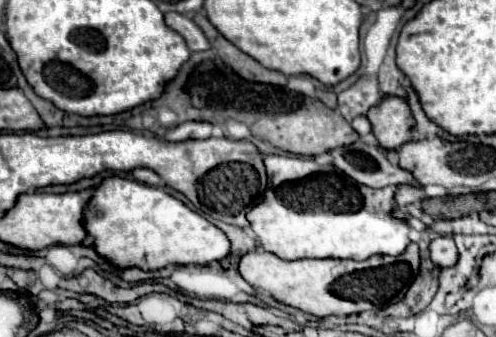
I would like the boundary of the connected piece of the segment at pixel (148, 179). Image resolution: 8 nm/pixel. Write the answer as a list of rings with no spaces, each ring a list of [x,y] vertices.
[[[135,168],[131,174],[133,174],[135,180],[139,180],[143,184],[149,184],[149,186],[159,186],[161,184],[161,178],[149,168]]]

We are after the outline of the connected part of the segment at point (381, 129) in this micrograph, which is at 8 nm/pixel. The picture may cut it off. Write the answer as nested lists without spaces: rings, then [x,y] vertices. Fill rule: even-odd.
[[[385,96],[367,112],[367,118],[373,126],[377,144],[383,150],[397,150],[401,144],[411,140],[415,118],[411,114],[407,98]]]

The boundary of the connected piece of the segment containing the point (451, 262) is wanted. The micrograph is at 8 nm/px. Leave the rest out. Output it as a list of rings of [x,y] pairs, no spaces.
[[[439,236],[429,244],[429,254],[431,254],[431,262],[439,268],[449,268],[455,266],[459,260],[459,252],[457,246],[453,242],[451,236]]]

